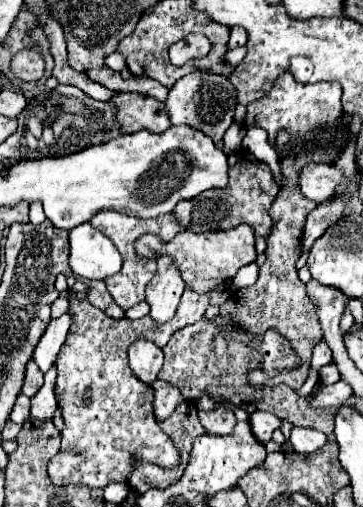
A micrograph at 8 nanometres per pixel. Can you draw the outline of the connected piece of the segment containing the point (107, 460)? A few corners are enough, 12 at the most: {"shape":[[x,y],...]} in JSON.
{"shape":[[186,288],[166,324],[70,302],[56,392],[54,484],[128,482],[180,464],[132,374],[138,338],[166,346],[228,290]]}

